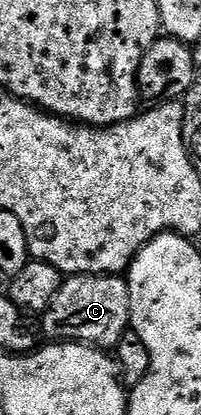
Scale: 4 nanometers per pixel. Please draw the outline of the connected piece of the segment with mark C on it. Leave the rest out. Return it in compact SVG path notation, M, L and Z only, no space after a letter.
M79 274L62 281L55 300L43 315L46 339L115 348L129 325L129 283L121 276Z

